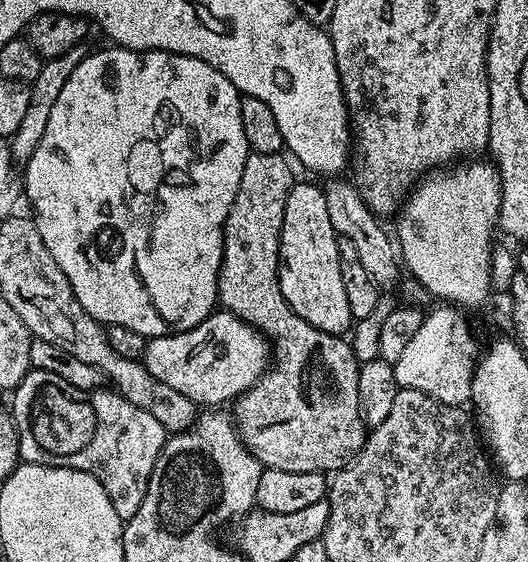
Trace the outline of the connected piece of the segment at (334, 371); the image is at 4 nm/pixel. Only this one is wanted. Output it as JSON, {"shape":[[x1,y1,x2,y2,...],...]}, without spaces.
{"shape":[[249,153,246,164,242,168,242,180,238,184,238,196,234,196,234,204,226,216,226,224,224,225,224,251,222,252,222,264,220,265,218,292,216,296,219,305,223,307,223,309,230,311,246,324,250,324,255,330,259,330,260,333,264,335,265,339,270,340,270,365,265,369,264,375,262,375,246,393,235,399,234,402,234,406,236,406,236,414,234,413,236,431,239,432,240,439,244,441,245,448,260,461,261,467,269,470,281,470,282,472,318,472,319,474,324,474,325,472,335,472,344,469,364,447,366,441,366,423,362,417,362,407,360,404,361,363,357,362,356,353,354,353,351,345,349,345,343,337,322,332,318,328,314,328,314,324,306,324,306,320,302,320,302,316,298,316,294,312,294,308,290,308,290,304,286,304,286,300,280,291,278,268,280,267,280,229,282,228,282,212,286,208,286,196,292,191,294,185,292,170,288,167,287,161,289,162,289,159,285,157,283,153]]}

